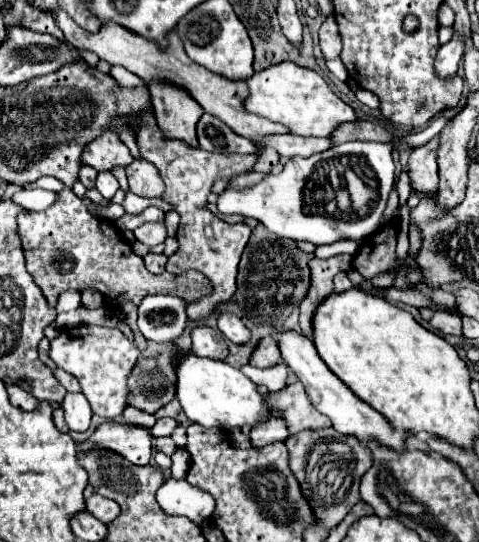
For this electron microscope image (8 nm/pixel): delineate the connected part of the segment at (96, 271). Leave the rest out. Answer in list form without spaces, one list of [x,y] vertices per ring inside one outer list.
[[[63,189],[59,199],[47,211],[19,213],[17,233],[27,259],[27,271],[35,277],[37,285],[43,287],[43,295],[49,305],[55,305],[57,297],[67,289],[97,289],[113,299],[111,309],[119,309],[125,301],[139,305],[145,295],[177,295],[189,301],[199,299],[205,289],[211,289],[207,279],[197,271],[187,271],[179,277],[167,271],[161,275],[147,271],[143,259],[135,255],[119,227],[113,221],[109,225],[107,219],[91,215],[71,189]]]

